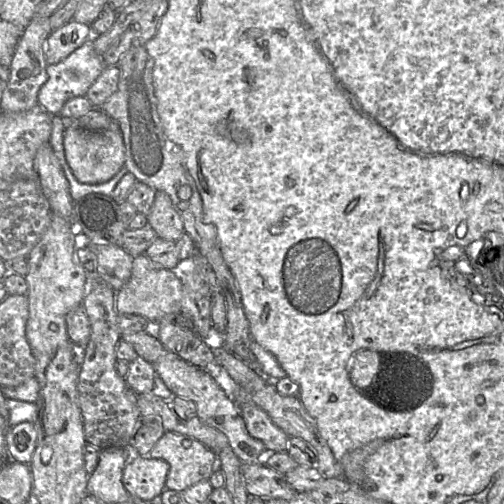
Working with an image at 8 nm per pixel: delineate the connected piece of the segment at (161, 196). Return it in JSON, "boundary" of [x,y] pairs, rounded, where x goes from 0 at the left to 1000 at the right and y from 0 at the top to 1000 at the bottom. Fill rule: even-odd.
{"boundary":[[[310,379],[306,405],[292,435],[317,474],[351,480],[367,460],[357,427],[337,391],[323,379]]]}

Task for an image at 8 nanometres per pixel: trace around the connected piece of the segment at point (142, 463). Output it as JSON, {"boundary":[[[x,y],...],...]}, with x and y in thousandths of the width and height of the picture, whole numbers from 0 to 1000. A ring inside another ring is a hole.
{"boundary":[[[264,901],[248,923],[242,958],[258,984],[302,996],[327,972],[333,938],[327,913]]]}

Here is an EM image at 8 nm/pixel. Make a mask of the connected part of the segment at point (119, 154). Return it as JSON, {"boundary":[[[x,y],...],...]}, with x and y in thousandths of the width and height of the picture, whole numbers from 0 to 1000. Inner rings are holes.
{"boundary":[[[133,248],[125,266],[129,315],[151,355],[167,365],[198,365],[216,359],[246,329],[248,290],[232,254],[183,260],[149,248]]]}

